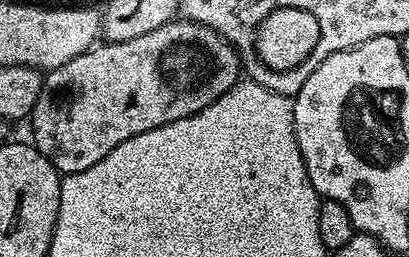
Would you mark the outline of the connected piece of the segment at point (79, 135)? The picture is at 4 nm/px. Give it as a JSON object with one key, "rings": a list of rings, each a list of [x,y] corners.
{"rings":[[[186,19],[166,21],[164,25],[157,27],[157,31],[149,31],[149,35],[137,35],[137,39],[107,41],[106,43],[96,44],[94,47],[86,49],[81,55],[77,55],[77,59],[69,59],[69,63],[50,70],[44,76],[43,90],[29,118],[31,133],[35,136],[33,144],[36,149],[41,150],[55,164],[60,174],[66,175],[85,171],[89,167],[93,167],[93,163],[105,159],[105,155],[109,155],[109,151],[113,151],[113,147],[125,143],[125,139],[129,139],[133,135],[141,135],[145,131],[153,131],[153,127],[161,127],[162,125],[173,123],[177,119],[185,119],[189,115],[209,107],[209,103],[213,103],[221,95],[225,95],[225,91],[229,91],[239,84],[241,80],[241,65],[239,69],[239,61],[241,62],[240,54],[236,53],[234,47],[217,31],[213,31],[196,21],[188,21]]]}

